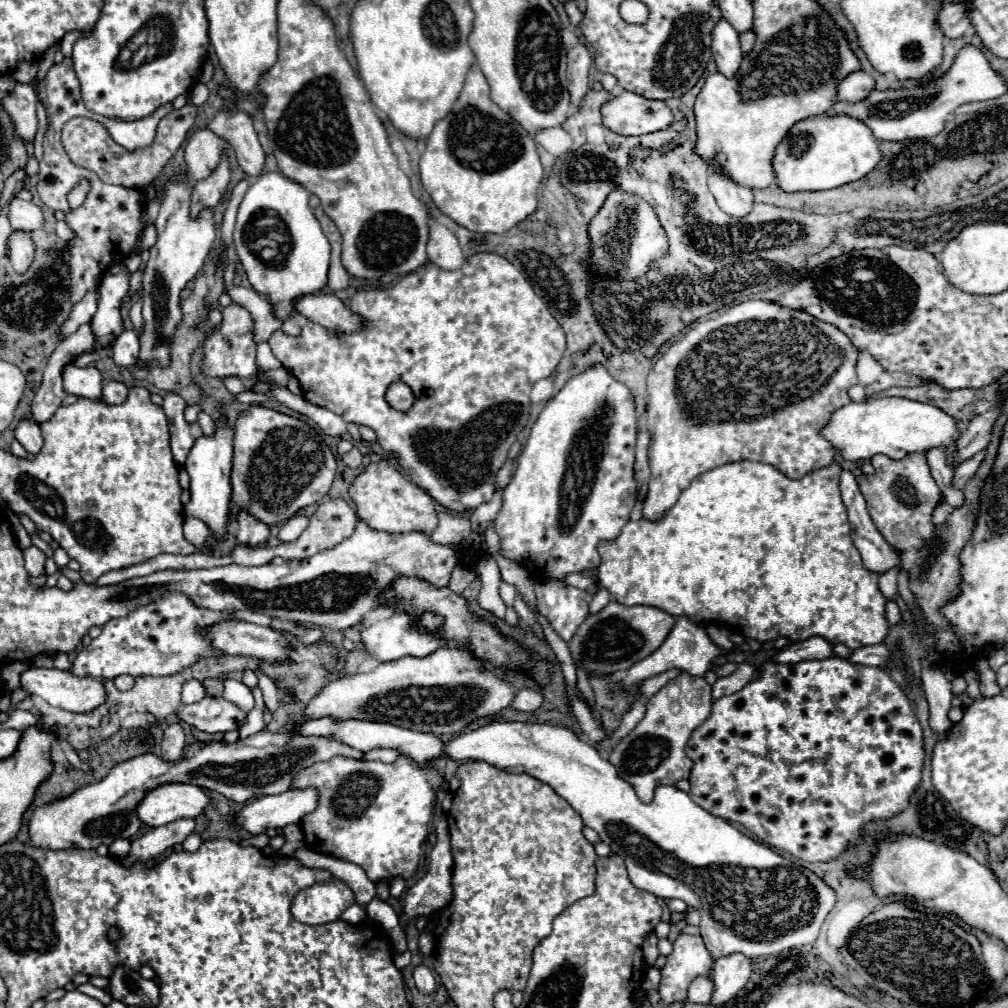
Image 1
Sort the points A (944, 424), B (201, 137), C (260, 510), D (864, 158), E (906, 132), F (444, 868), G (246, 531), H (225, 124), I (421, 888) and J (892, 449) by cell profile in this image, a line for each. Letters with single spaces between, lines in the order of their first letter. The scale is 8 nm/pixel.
A J
B
C
D
E
F I
G
H

